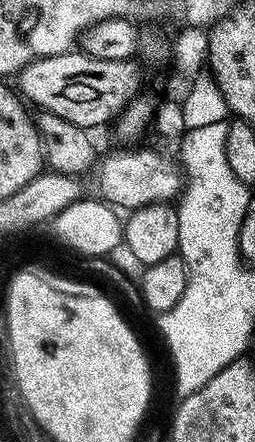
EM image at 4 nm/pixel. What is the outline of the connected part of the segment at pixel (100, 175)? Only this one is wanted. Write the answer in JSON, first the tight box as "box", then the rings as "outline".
{"box":[95,149,184,211],"outline":[[[150,149],[118,151],[105,158],[103,156],[95,175],[101,193],[99,196],[111,206],[124,207],[126,211],[136,210],[146,204],[171,202],[181,194],[184,185],[177,162]]]}

